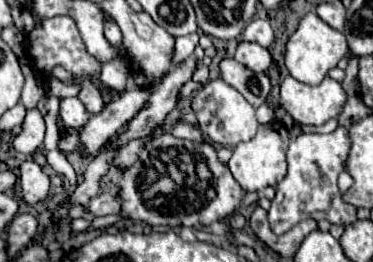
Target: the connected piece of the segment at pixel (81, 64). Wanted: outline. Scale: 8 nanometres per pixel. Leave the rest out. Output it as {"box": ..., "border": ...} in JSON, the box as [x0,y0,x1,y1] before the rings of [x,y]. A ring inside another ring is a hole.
{"box":[26,17,104,115],"border":[[[52,17],[52,19],[46,19],[42,25],[34,27],[32,33],[26,35],[26,45],[28,45],[28,53],[30,53],[30,59],[34,61],[34,67],[38,73],[42,73],[44,77],[52,71],[52,67],[56,65],[64,65],[66,69],[70,69],[74,75],[82,75],[84,79],[78,81],[82,85],[82,91],[80,91],[80,99],[86,103],[88,111],[92,115],[100,113],[102,107],[104,107],[104,99],[100,97],[98,89],[92,85],[92,81],[100,75],[100,65],[98,61],[94,61],[94,57],[90,57],[86,53],[86,47],[84,47],[84,41],[78,33],[78,27],[74,23],[72,17]]]}

